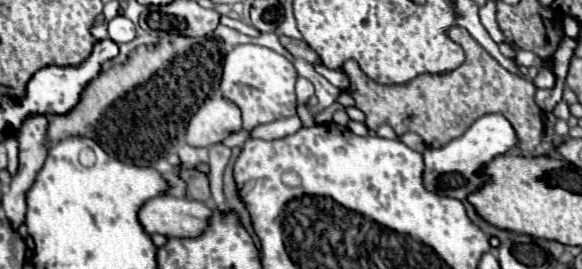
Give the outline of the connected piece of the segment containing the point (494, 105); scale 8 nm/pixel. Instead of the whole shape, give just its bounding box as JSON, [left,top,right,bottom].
[342,27,544,155]

